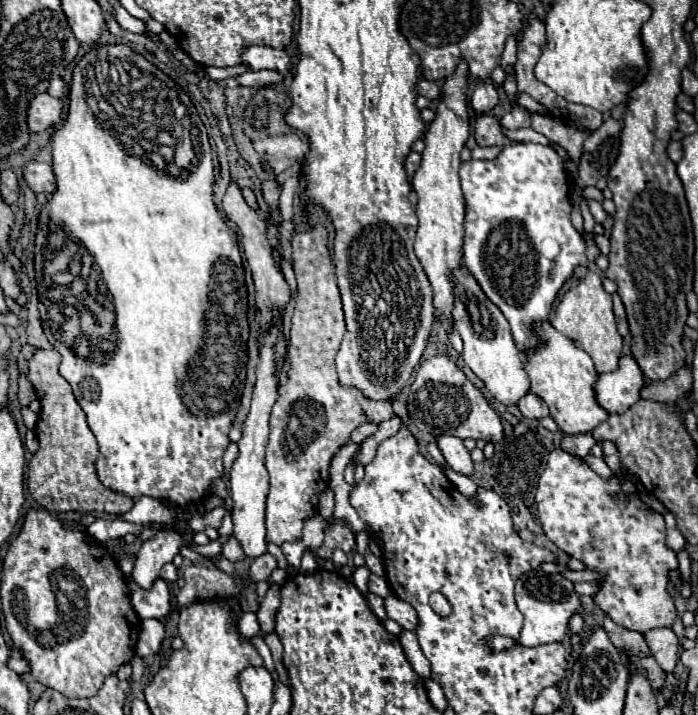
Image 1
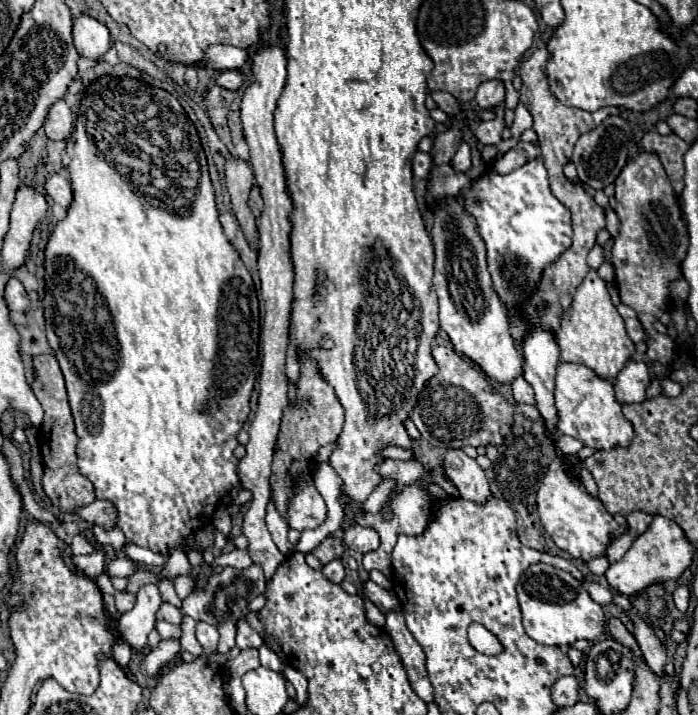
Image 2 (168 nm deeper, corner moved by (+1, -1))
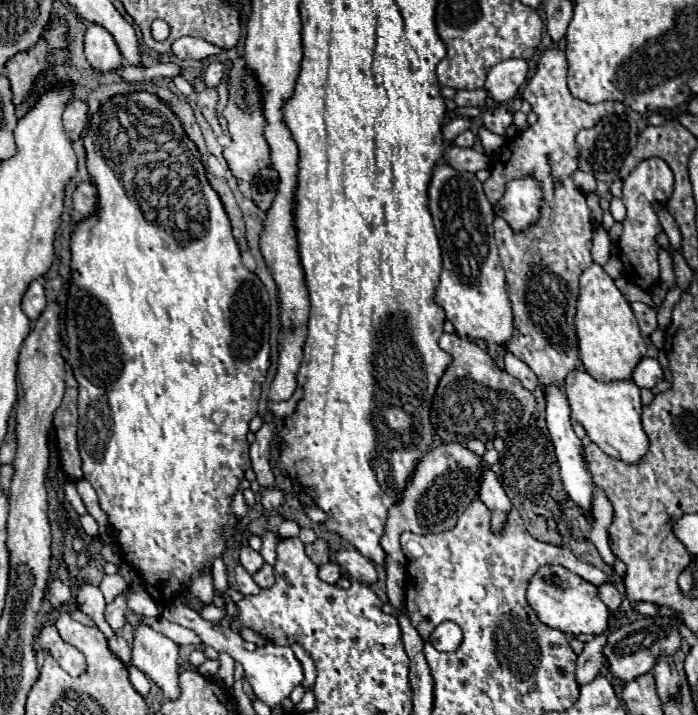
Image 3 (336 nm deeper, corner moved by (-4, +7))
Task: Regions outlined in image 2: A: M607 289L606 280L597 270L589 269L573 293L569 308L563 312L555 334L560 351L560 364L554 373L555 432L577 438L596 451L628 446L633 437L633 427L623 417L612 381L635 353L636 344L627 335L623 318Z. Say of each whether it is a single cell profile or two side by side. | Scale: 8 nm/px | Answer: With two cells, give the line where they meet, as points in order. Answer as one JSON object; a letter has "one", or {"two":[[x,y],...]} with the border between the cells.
{"A":{"two":[[560,361],[584,363],[598,375],[611,381]]}}

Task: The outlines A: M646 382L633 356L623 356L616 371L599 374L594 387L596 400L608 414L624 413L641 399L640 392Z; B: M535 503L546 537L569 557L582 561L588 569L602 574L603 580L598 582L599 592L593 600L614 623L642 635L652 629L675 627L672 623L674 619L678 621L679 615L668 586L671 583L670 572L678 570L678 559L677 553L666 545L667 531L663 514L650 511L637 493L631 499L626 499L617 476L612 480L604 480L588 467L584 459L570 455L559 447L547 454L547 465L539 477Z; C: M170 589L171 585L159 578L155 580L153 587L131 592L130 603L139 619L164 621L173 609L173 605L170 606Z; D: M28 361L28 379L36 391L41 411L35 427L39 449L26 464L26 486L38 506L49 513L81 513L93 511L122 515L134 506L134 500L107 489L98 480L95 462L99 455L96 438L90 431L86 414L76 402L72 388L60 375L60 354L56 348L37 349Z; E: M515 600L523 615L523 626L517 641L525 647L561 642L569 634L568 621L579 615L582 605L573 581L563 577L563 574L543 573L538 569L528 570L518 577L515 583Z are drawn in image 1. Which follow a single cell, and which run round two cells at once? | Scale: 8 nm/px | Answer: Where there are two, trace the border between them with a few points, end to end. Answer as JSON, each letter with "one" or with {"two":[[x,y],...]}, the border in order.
{"A":"one","B":"one","C":"one","D":"one","E":"one"}

